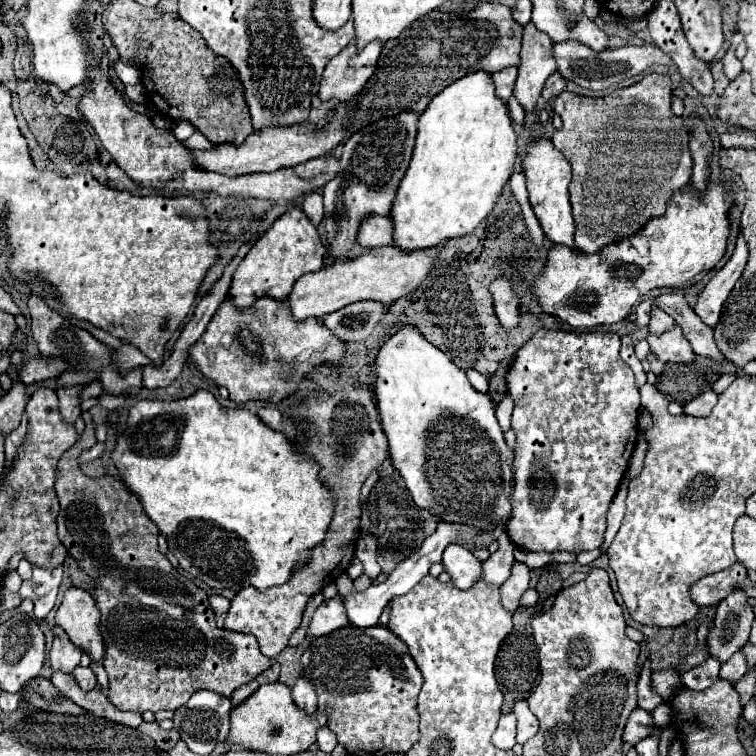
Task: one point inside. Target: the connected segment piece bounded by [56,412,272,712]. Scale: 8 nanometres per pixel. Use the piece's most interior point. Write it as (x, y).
(162, 644)

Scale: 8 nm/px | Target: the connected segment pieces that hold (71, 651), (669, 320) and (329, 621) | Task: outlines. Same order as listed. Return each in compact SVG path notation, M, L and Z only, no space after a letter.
M54 626L54 640L50 648L50 660L52 660L52 670L62 670L70 672L80 664L82 650L74 646L70 636L60 626Z
M654 308L648 326L650 326L650 332L652 334L664 334L664 332L672 330L676 326L676 322L674 322L672 316L668 316L666 312L662 312L660 308Z
M332 598L332 600L324 600L318 610L314 612L314 618L308 626L308 634L310 636L322 636L322 634L330 634L338 628L346 628L350 626L350 620L346 616L346 604L340 598Z

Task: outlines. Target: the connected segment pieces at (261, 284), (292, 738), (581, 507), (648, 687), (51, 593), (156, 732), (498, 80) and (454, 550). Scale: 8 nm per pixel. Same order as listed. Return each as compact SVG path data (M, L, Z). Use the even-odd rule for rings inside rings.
M290 208L284 216L280 216L250 248L248 256L240 262L240 266L234 272L234 280L230 286L230 298L234 304L250 306L254 298L270 296L274 300L286 300L290 294L290 288L294 280L298 280L304 274L318 272L324 264L324 246L320 240L318 230L308 220L308 216L302 212L302 208Z
M280 682L262 684L250 698L230 710L230 732L226 744L236 744L260 752L306 752L316 742L318 726L326 724L326 714L306 716L292 700L290 688Z
M538 330L524 346L518 348L514 362L506 374L506 394L514 400L512 414L512 430L516 434L514 448L514 492L512 492L512 518L506 524L506 532L510 540L528 552L584 552L594 550L604 542L606 530L606 512L618 490L620 480L628 468L628 460L636 446L638 436L638 408L640 408L640 392L634 380L630 366L620 358L620 336L614 332L566 332L566 330Z
M644 662L642 672L640 672L640 680L638 680L638 706L652 712L656 706L660 706L664 700L662 696L652 688L652 680L650 680L650 664Z
M63 566L54 570L34 568L32 578L28 582L22 582L19 593L23 600L32 600L36 618L44 618L54 608L63 574ZM36 610L44 610L44 614L38 614Z
M142 722L142 724L138 726L138 730L140 730L142 734L148 734L148 736L158 744L158 748L162 748L162 750L174 748L176 742L180 740L180 736L178 736L178 732L176 732L174 728L172 728L172 730L162 730L156 722Z
M504 68L502 72L494 72L492 78L494 78L494 84L496 84L496 96L502 98L502 100L508 100L514 92L514 82L516 82L516 76L518 76L518 68Z
M450 544L450 548L446 548L442 564L450 574L450 582L460 590L470 588L482 574L480 560L468 548L458 544Z

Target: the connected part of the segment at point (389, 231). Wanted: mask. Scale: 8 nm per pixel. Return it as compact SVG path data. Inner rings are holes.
M366 216L358 230L358 244L366 250L378 248L378 246L390 246L394 238L394 222L392 218L384 216Z

